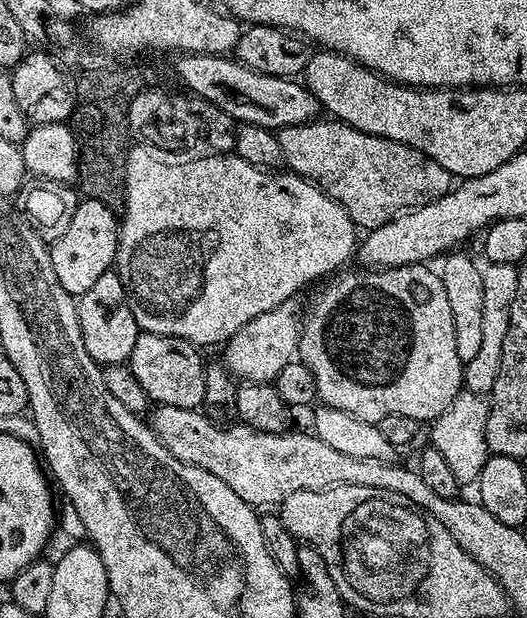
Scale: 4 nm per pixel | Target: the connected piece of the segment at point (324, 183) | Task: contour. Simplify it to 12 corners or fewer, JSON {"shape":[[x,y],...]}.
{"shape":[[331,117],[281,127],[284,167],[360,229],[447,195],[410,145]]}

